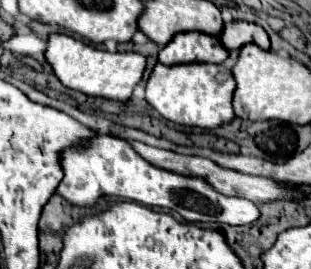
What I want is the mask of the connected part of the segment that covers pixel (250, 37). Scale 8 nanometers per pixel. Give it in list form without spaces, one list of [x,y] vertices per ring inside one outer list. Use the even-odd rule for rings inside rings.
[[[234,20],[234,22],[224,24],[220,40],[228,50],[240,48],[248,42],[254,42],[264,50],[270,48],[270,40],[268,40],[268,34],[264,32],[264,28],[258,24],[252,24],[252,22],[236,22]]]

